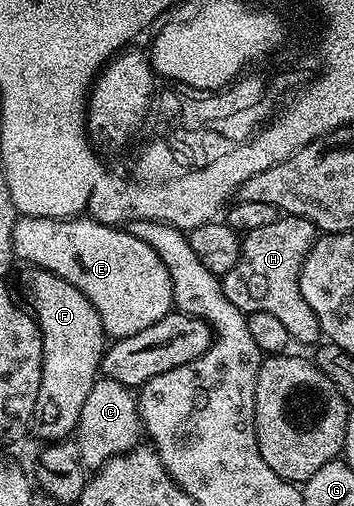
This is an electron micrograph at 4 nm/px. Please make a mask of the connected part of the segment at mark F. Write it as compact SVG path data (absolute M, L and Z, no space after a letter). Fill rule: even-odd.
M23 268L19 282L27 298L35 302L33 317L43 337L41 384L35 401L30 429L39 440L63 440L74 431L81 416L81 404L89 396L95 379L100 377L105 335L97 308L73 284L51 270Z

